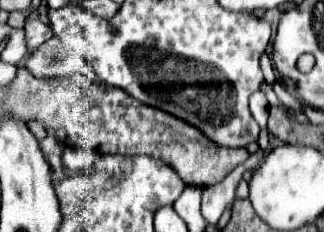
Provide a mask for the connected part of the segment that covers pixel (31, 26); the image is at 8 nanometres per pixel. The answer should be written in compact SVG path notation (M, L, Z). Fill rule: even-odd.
M27 20L25 22L25 42L27 42L27 54L33 54L43 42L47 42L53 36L49 24Z

